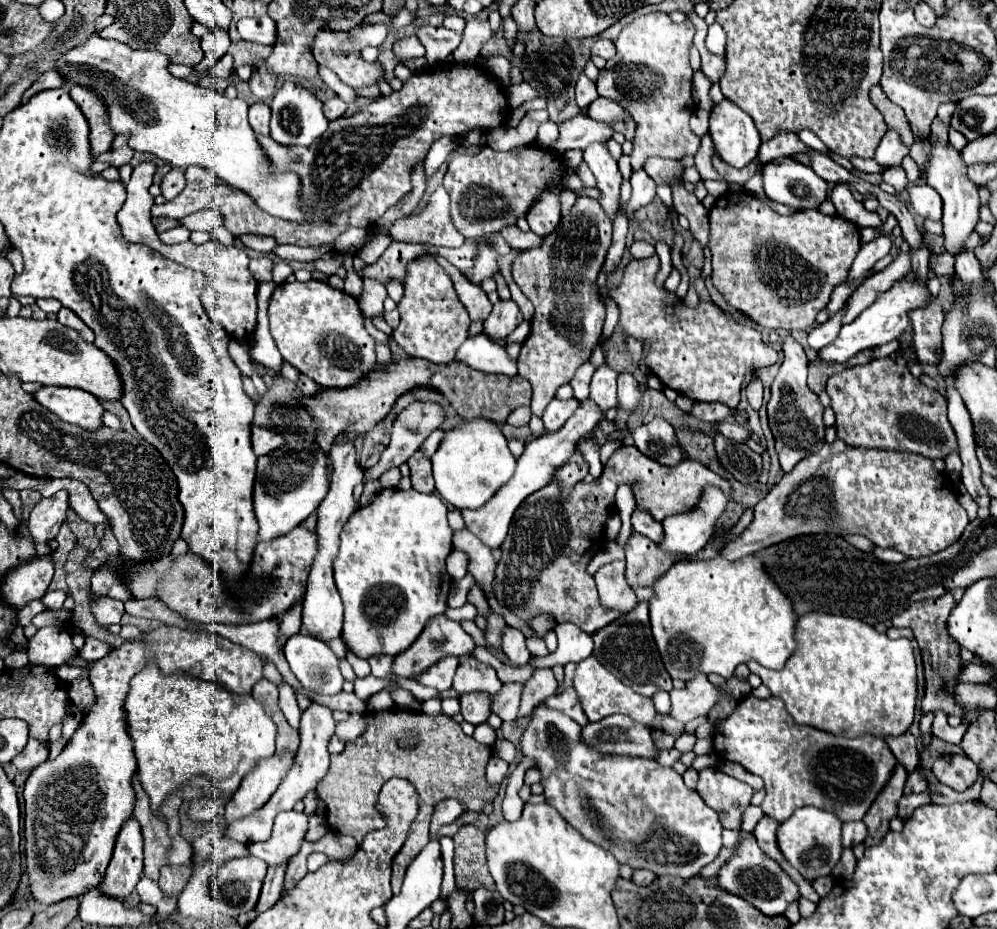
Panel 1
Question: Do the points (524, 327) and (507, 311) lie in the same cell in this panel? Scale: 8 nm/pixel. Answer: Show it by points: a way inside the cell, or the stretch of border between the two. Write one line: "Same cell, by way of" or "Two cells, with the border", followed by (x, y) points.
Two cells, with the border (506, 338), (508, 338), (508, 336), (523, 322), (523, 320)

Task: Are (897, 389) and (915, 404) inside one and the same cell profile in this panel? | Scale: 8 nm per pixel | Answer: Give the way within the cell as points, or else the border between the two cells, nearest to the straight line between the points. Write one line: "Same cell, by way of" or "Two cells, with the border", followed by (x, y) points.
Same cell, by way of (898, 406)

